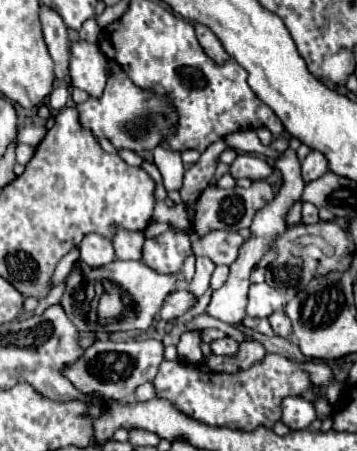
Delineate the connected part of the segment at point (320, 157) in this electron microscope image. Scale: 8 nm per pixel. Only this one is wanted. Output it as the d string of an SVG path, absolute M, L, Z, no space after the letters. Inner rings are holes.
M311 151L305 161L301 163L301 173L303 173L303 181L311 183L315 179L319 179L321 175L325 175L329 171L329 163L325 159L323 153L319 151Z

